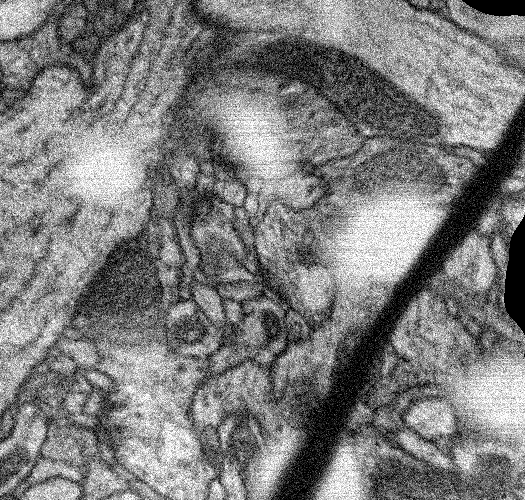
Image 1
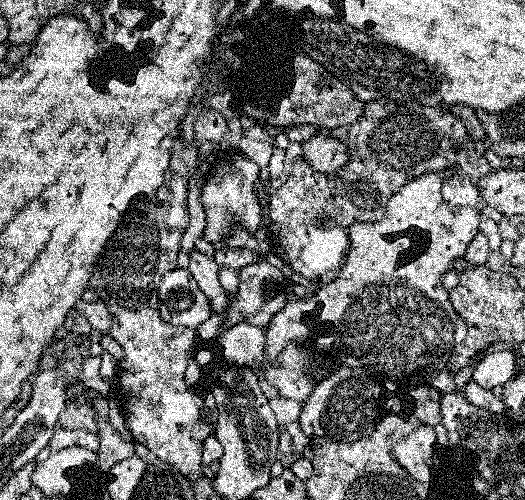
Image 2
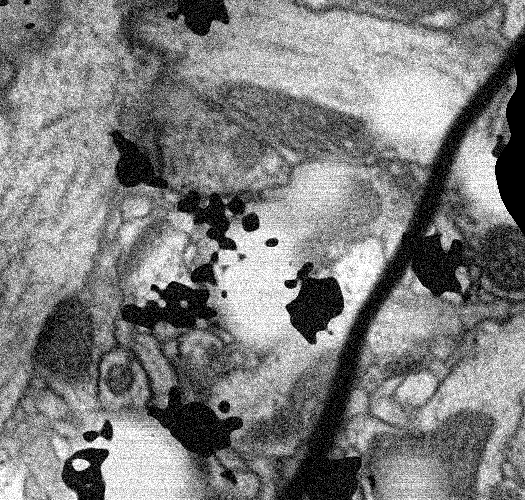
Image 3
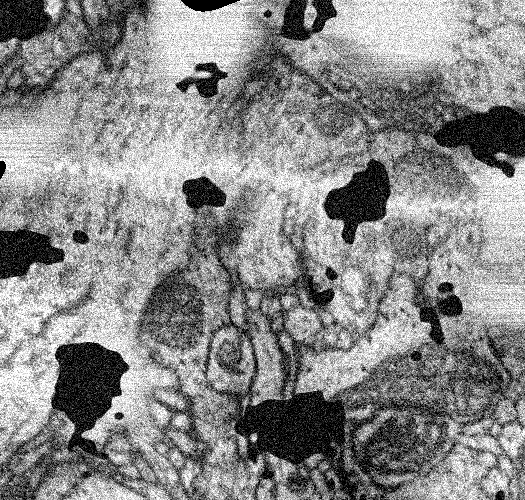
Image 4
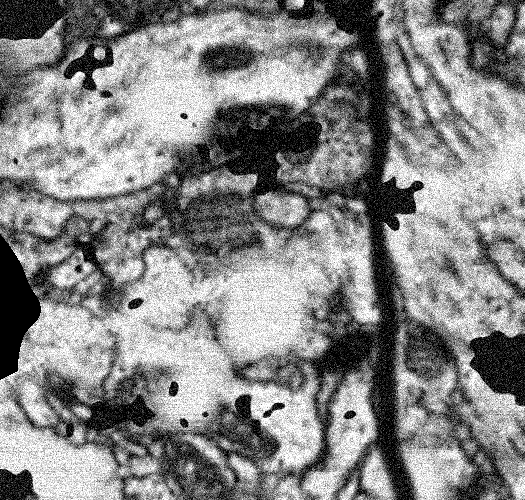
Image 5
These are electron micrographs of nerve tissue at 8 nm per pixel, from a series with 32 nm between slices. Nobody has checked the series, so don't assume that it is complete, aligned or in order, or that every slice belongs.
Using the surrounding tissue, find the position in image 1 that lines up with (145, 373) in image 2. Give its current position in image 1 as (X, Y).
(143, 406)

